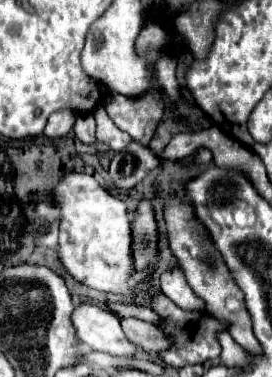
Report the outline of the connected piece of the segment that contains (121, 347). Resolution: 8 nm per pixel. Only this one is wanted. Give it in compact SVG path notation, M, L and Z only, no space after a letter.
M78 304L72 320L78 340L90 350L100 348L100 352L116 358L132 358L138 350L138 346L126 338L120 322L110 312L104 312L92 304Z

